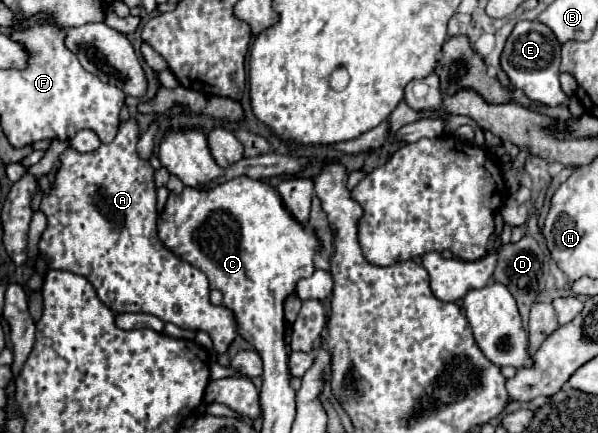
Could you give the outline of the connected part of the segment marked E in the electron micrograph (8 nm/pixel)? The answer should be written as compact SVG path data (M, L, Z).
M537 20L519 22L513 28L501 56L501 66L507 72L513 88L523 90L533 102L545 106L561 106L567 102L567 94L561 90L559 84L559 74L561 74L559 64L561 64L561 44L553 36L553 32Z

